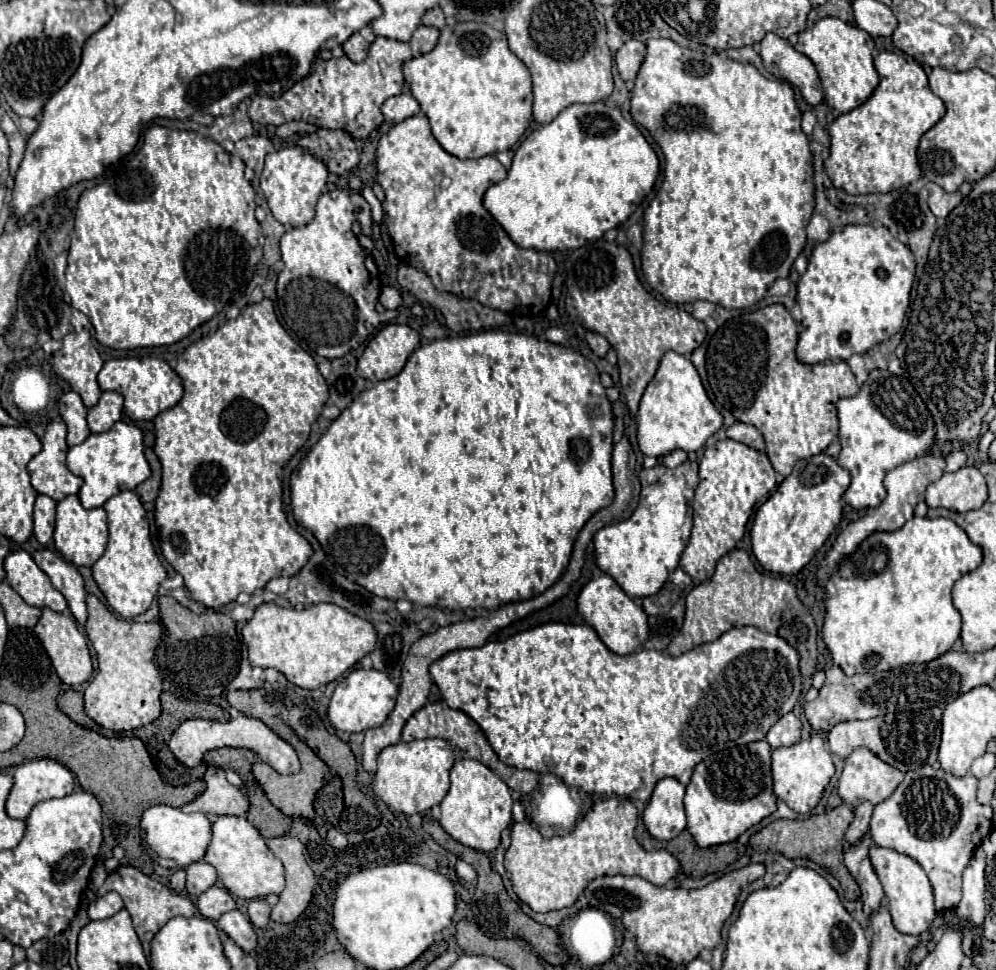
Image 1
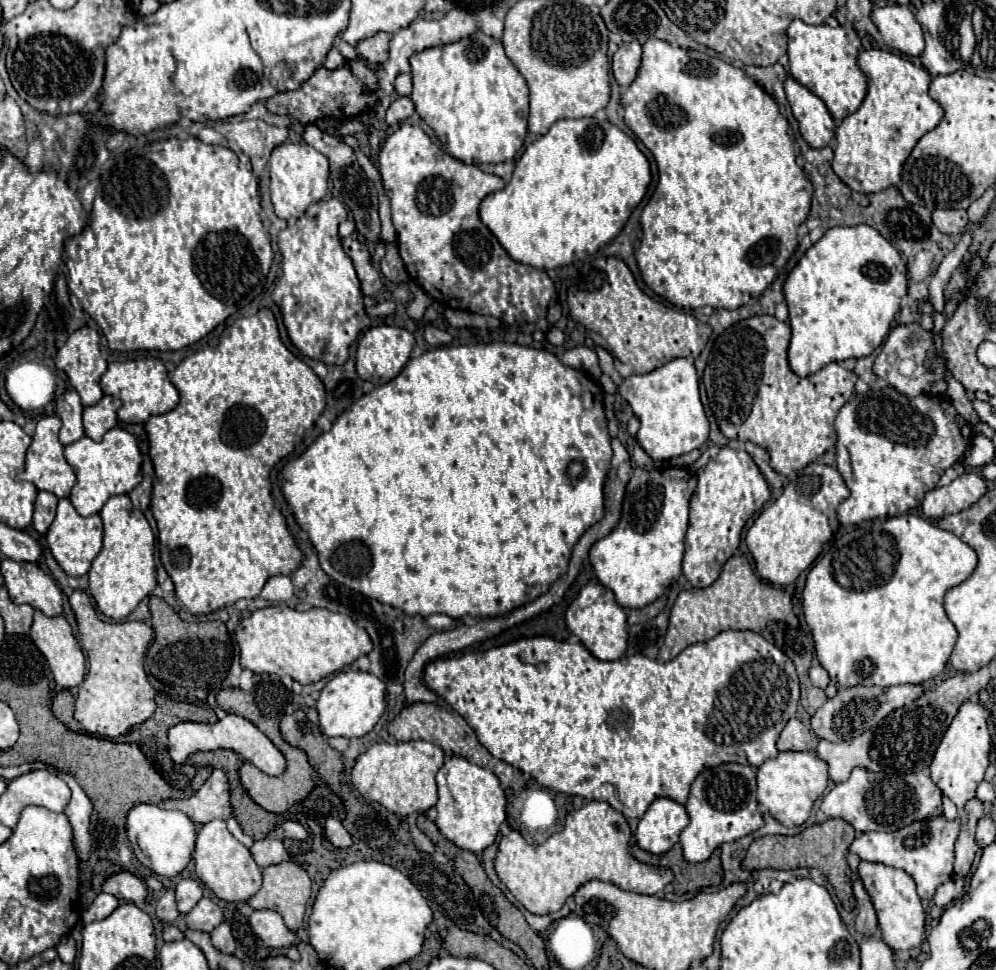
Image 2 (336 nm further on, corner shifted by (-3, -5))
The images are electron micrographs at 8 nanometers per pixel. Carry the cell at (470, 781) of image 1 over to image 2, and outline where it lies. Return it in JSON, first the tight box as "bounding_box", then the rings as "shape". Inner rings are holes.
{"bounding_box":[436,757,506,853],"shape":[[[448,757],[436,775],[436,783],[436,825],[440,833],[460,849],[482,853],[496,841],[500,825],[506,821],[506,795],[500,787],[498,777],[492,771],[482,769],[462,757]]]}

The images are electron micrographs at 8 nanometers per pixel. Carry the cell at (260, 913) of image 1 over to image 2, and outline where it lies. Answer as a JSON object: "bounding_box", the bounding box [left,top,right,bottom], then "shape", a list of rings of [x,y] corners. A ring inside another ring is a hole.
{"bounding_box":[250,909,298,949],"shape":[[[270,909],[254,911],[250,915],[250,927],[268,947],[282,949],[288,945],[298,945],[296,933],[286,929],[282,917],[276,911],[270,911]]]}

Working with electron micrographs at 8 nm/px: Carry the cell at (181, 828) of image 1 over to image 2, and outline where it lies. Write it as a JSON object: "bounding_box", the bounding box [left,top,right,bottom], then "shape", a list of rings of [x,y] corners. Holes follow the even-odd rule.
{"bounding_box":[126,803,196,877],"shape":[[[140,803],[128,813],[126,821],[128,839],[136,839],[142,853],[150,859],[150,869],[162,877],[176,877],[190,863],[196,841],[196,825],[182,811],[168,811],[160,805]]]}

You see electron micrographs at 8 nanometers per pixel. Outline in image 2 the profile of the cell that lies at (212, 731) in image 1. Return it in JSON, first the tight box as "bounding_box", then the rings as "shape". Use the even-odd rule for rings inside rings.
{"bounding_box":[168,713,286,775],"shape":[[[228,713],[224,719],[216,721],[216,723],[178,723],[168,731],[168,751],[174,763],[184,763],[188,759],[188,755],[198,753],[198,751],[214,751],[214,749],[232,749],[236,753],[240,753],[246,761],[254,763],[260,771],[264,771],[266,775],[282,775],[286,771],[286,759],[284,755],[274,747],[274,743],[248,719]]]}

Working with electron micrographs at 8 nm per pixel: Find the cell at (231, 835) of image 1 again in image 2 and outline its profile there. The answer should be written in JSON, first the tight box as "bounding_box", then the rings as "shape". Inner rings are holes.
{"bounding_box":[194,819,262,903],"shape":[[[214,819],[198,831],[194,865],[198,879],[210,887],[218,899],[224,899],[228,903],[244,903],[262,887],[262,869],[256,865],[250,851],[232,837],[232,833],[226,829],[226,821],[222,819]]]}

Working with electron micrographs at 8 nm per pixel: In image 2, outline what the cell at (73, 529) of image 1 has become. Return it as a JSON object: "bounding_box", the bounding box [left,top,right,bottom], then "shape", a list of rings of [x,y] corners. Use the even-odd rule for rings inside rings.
{"bounding_box":[46,499,102,577],"shape":[[[60,499],[56,519],[54,519],[54,523],[50,525],[50,529],[46,533],[46,541],[48,541],[48,547],[54,555],[54,559],[58,561],[58,565],[68,575],[72,575],[72,577],[86,575],[90,571],[90,565],[92,565],[94,557],[102,549],[102,519],[100,519],[100,515],[82,517],[82,515],[76,513],[70,499]]]}

